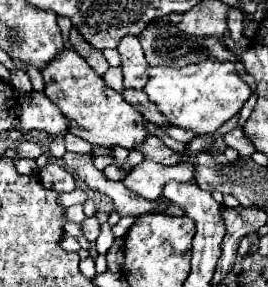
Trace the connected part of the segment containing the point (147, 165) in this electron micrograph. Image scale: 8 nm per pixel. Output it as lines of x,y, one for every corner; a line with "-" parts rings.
142,160
124,180
122,184
134,192
136,196
142,196
146,200
158,200
162,198
164,184
176,180
176,182
190,182
194,176
192,164
172,164
164,166
154,160

